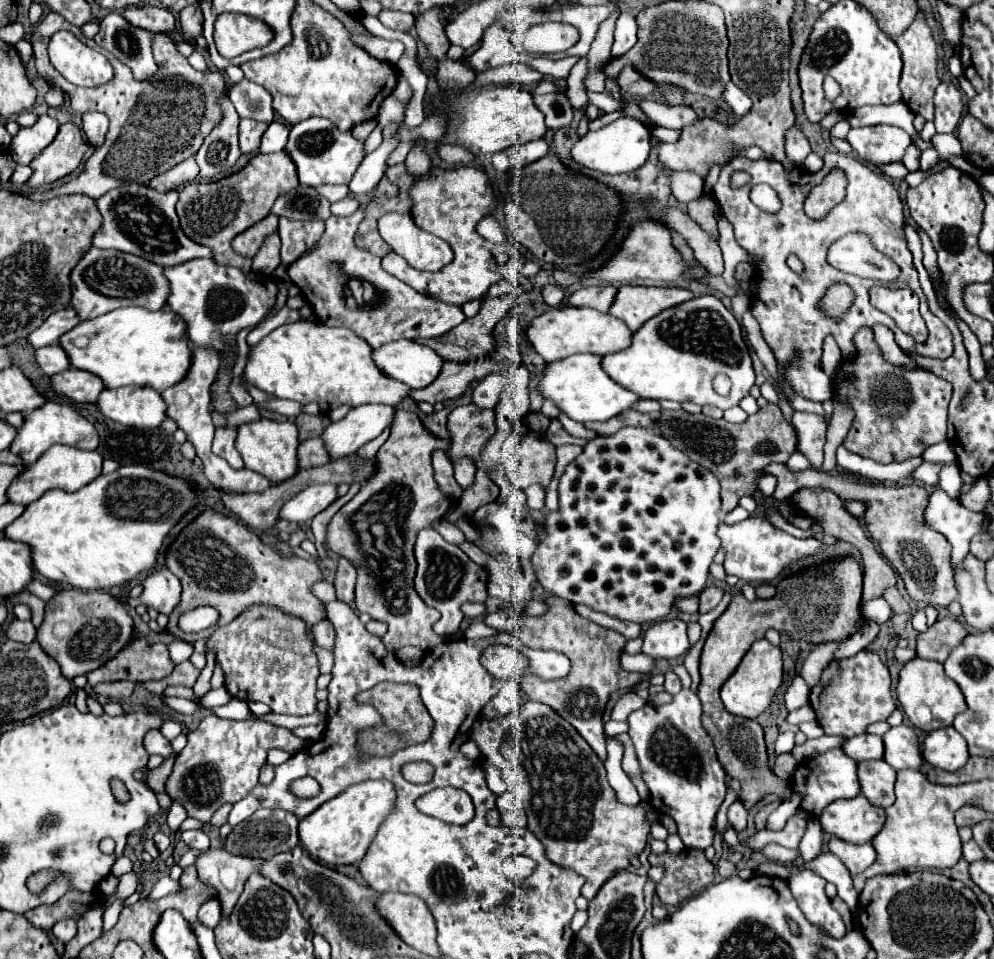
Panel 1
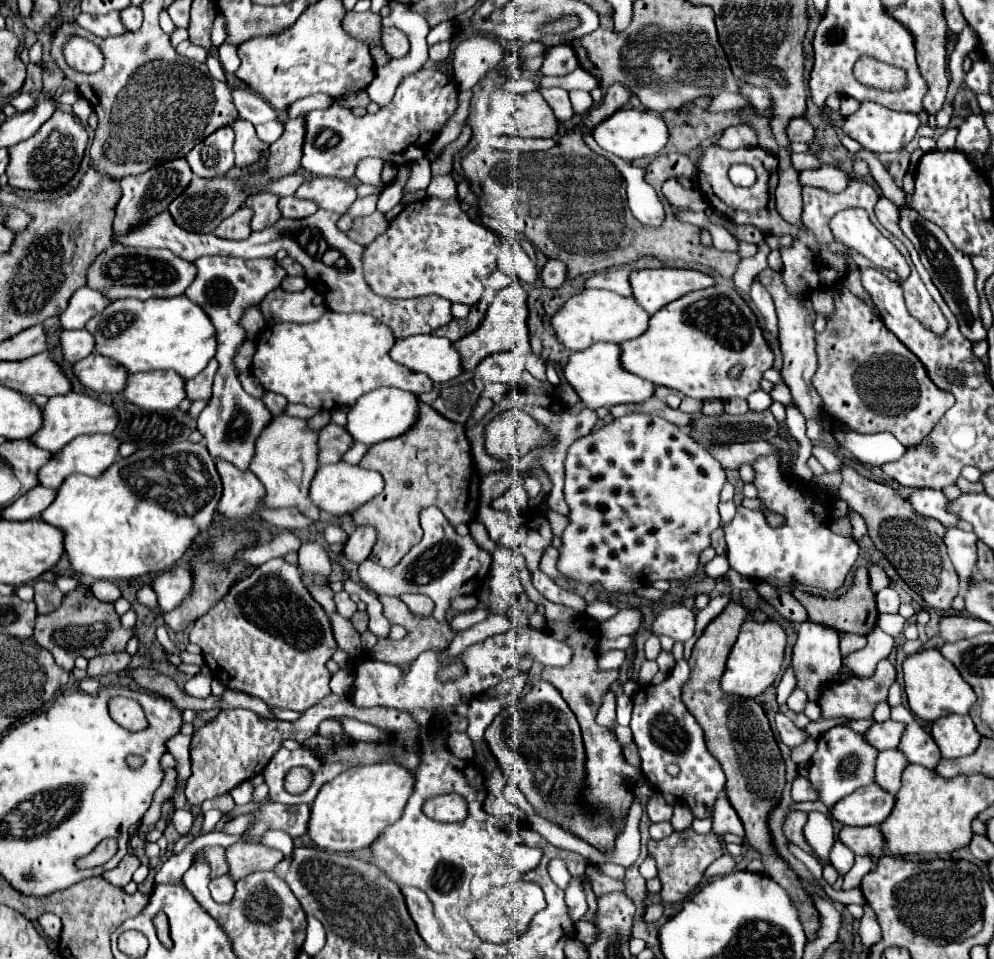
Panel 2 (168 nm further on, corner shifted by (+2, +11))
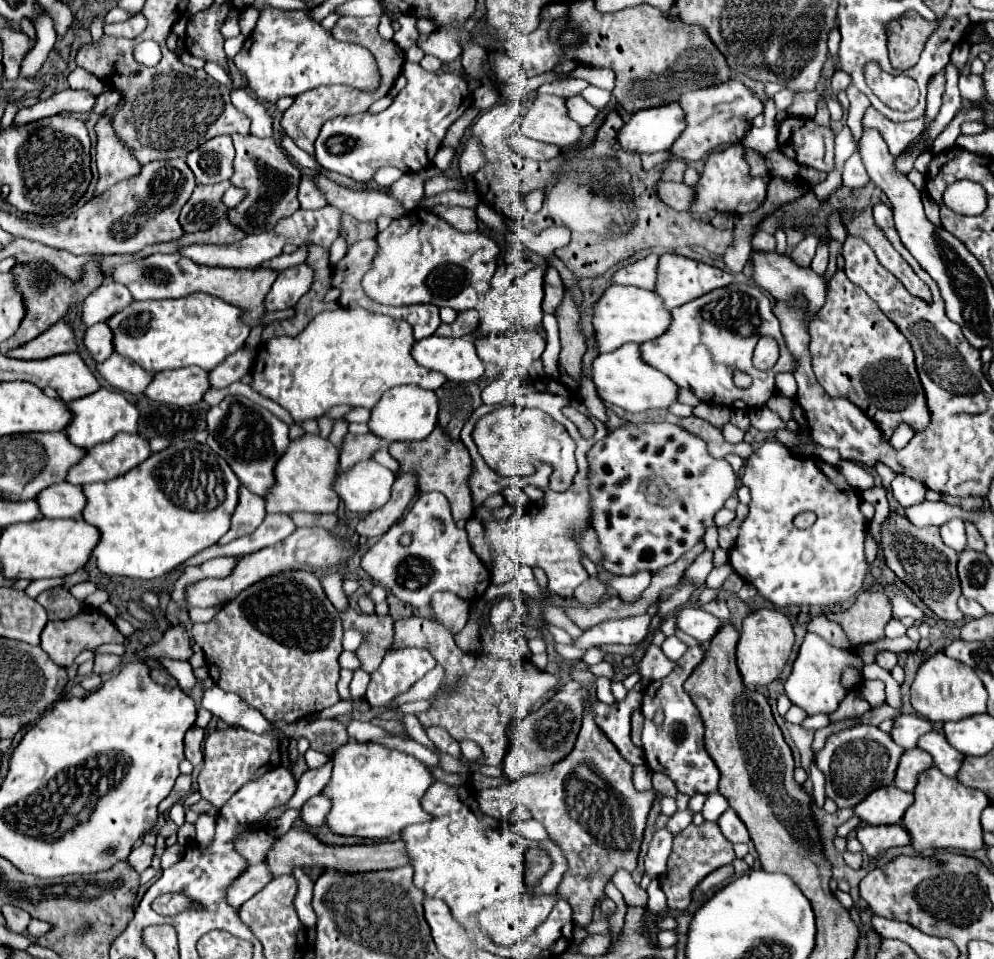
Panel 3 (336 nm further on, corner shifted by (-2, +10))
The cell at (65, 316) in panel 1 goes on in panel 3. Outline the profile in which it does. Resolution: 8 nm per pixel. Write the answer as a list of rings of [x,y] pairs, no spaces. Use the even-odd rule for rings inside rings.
[[[103,282],[95,292],[91,292],[81,310],[81,320],[85,326],[93,326],[97,322],[107,322],[113,314],[121,312],[131,302],[131,294],[125,286],[115,282]]]

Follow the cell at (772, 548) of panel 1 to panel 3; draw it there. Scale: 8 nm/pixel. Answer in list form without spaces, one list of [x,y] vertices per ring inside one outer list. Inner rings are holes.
[[[767,440],[747,460],[741,482],[749,486],[753,498],[749,504],[749,514],[739,528],[735,546],[729,550],[729,564],[745,582],[753,584],[765,600],[773,602],[777,608],[829,606],[851,598],[861,588],[869,568],[863,550],[867,520],[859,510],[859,492],[847,484],[835,466],[825,464],[815,456],[795,456],[777,440]],[[805,510],[815,512],[817,520],[811,528],[799,530],[795,528],[793,518]]]

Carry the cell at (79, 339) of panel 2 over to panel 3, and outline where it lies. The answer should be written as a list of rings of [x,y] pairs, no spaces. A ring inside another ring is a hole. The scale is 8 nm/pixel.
[[[105,322],[87,328],[83,342],[95,362],[103,362],[113,352],[113,334]]]

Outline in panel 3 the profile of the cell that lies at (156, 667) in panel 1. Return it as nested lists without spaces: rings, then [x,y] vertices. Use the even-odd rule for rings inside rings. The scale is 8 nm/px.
[[[97,654],[95,656],[95,668],[93,672],[99,674],[99,676],[105,676],[105,674],[111,674],[113,670],[117,670],[121,666],[121,656],[115,656],[115,654]]]

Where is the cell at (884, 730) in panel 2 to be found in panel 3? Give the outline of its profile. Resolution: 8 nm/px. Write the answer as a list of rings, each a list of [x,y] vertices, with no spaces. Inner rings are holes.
[[[901,714],[895,718],[893,730],[889,732],[893,742],[899,744],[901,748],[915,748],[917,746],[917,738],[921,734],[927,734],[929,730],[933,730],[933,726],[929,724],[929,720],[915,716],[915,714]]]

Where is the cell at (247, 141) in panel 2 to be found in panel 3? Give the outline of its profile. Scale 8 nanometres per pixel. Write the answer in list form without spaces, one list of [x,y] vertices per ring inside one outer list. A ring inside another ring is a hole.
[[[233,134],[231,138],[237,150],[235,174],[231,176],[231,184],[245,188],[249,194],[241,204],[237,204],[227,212],[227,218],[247,234],[271,230],[277,224],[277,220],[291,216],[299,208],[297,188],[299,188],[301,172],[297,166],[289,162],[285,152],[273,138],[257,138],[251,134],[247,136]]]

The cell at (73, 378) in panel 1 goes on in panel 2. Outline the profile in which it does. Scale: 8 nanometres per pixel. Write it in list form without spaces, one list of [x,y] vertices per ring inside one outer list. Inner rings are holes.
[[[89,355],[73,367],[77,379],[97,393],[123,393],[129,371],[103,355]]]

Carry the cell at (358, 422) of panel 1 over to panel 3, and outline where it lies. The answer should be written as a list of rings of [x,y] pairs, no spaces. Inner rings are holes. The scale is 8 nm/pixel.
[[[395,386],[387,390],[381,400],[371,408],[371,418],[367,422],[369,432],[383,442],[397,440],[423,440],[431,434],[437,424],[437,396],[431,390],[419,386]]]

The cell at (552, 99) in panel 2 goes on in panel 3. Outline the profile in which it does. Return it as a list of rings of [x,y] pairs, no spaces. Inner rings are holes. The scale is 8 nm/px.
[[[571,96],[571,98],[565,98],[565,106],[567,106],[567,112],[569,112],[569,118],[575,120],[579,126],[589,126],[595,116],[599,114],[597,108],[593,108],[587,100],[583,100],[581,96]]]

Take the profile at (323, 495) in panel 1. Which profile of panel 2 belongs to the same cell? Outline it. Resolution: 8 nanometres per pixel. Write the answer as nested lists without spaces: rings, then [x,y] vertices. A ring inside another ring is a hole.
[[[339,461],[335,465],[321,465],[317,469],[317,475],[311,483],[311,501],[331,515],[349,515],[357,507],[365,505],[373,497],[377,497],[383,489],[383,477],[381,473],[375,473],[371,469],[363,469],[359,465],[351,465],[345,461]]]

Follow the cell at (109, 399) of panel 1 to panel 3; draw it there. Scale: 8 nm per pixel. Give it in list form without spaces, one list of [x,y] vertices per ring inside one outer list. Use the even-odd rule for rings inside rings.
[[[191,366],[191,368],[157,372],[151,384],[147,386],[145,396],[161,404],[191,406],[203,398],[207,388],[209,388],[207,372]]]

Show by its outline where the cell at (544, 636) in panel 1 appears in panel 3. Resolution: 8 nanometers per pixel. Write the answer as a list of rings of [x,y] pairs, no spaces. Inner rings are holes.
[[[577,662],[571,670],[571,680],[587,690],[588,698],[573,752],[565,762],[553,766],[553,770],[523,776],[521,780],[507,784],[503,790],[509,790],[513,800],[527,806],[533,818],[545,826],[549,838],[563,850],[567,872],[559,884],[559,896],[569,900],[573,922],[577,926],[587,926],[595,900],[603,896],[603,888],[611,880],[613,872],[617,868],[627,868],[629,872],[635,870],[655,792],[639,794],[633,788],[633,766],[597,726],[589,709],[597,694],[597,678],[589,672],[589,666],[585,662]]]

